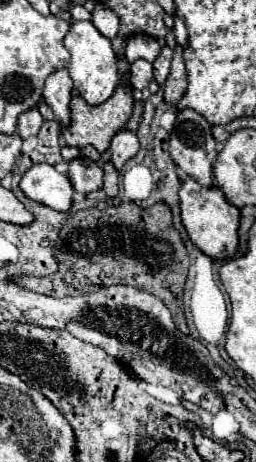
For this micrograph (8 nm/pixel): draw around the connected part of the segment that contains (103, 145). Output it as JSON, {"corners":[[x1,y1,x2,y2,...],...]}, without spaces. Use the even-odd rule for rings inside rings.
{"corners":[[125,81,115,89,113,97,109,97,105,103,95,105,95,107,89,105,83,97,73,97,71,99,71,125,65,127,61,133,65,135,69,147,83,149,87,145,93,145,99,153,103,153,109,147,115,133,121,131,123,125,129,121,131,113,133,113,133,87,129,85,129,81]]}

